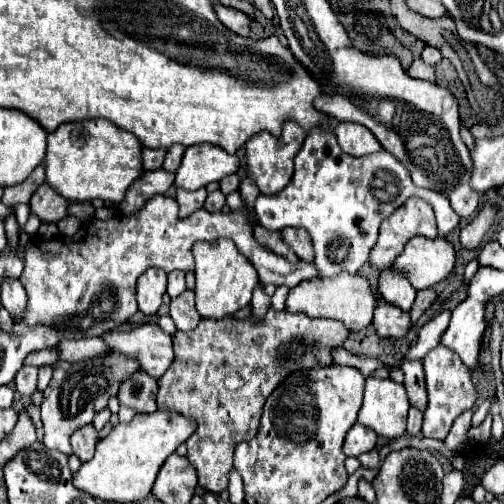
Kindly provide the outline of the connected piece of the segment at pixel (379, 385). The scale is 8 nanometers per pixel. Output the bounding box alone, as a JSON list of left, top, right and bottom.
[357,378,409,440]

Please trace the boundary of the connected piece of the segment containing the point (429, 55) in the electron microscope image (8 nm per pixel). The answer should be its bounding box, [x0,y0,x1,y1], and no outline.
[421,46,443,66]

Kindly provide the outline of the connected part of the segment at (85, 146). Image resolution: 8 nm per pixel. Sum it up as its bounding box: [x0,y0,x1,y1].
[45,120,143,204]

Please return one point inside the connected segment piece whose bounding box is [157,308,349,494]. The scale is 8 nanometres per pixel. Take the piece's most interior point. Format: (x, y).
(210, 362)

